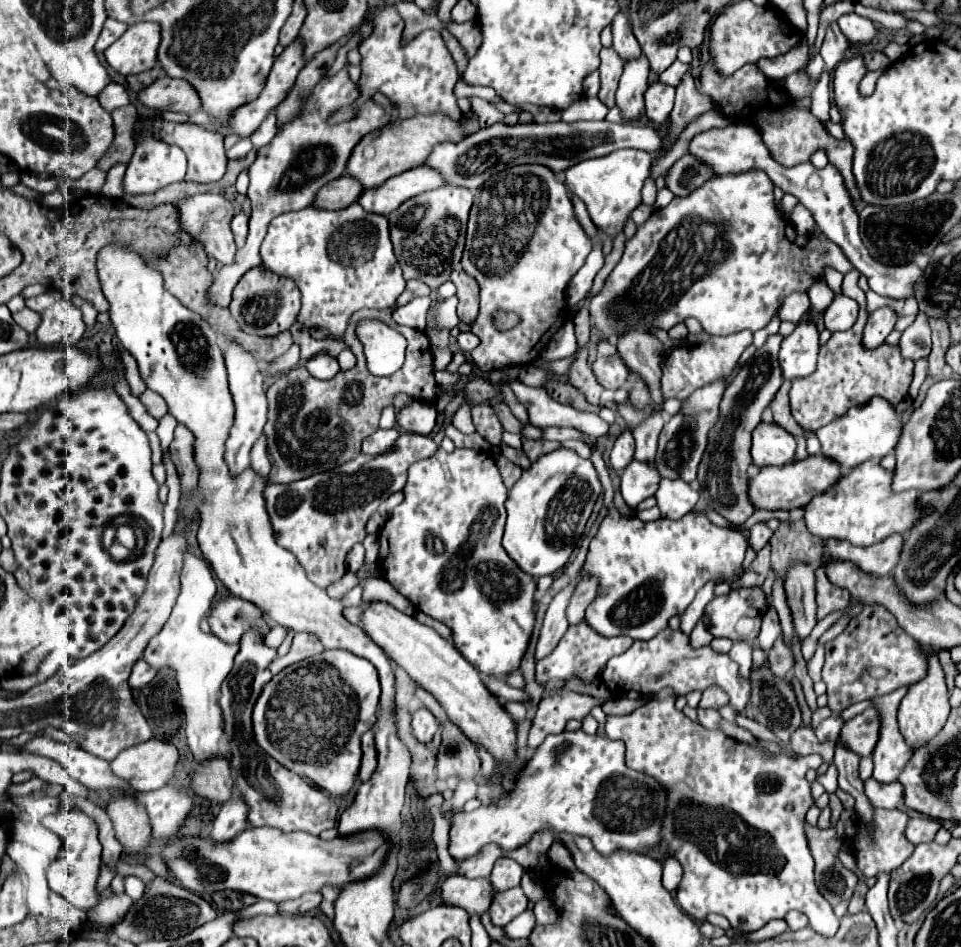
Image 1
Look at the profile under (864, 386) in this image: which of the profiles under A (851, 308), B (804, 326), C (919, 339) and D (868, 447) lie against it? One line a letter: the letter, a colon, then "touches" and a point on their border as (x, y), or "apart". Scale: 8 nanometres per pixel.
A: touches (857, 314)
B: touches (815, 366)
C: touches (903, 356)
D: touches (855, 406)

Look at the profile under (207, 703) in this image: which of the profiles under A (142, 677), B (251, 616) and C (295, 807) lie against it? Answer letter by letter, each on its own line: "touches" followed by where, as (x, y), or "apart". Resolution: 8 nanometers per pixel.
A: touches (149, 664)
B: touches (222, 640)
C: touches (220, 687)

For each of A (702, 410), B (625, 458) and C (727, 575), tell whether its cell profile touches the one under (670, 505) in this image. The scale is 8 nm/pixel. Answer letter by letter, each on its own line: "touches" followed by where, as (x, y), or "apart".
A: touches (675, 478)
B: apart
C: touches (679, 518)

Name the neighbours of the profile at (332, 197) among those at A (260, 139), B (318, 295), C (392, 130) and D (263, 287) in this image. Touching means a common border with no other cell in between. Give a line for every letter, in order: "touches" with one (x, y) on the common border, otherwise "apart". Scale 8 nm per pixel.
A: apart
B: touches (333, 209)
C: touches (355, 179)
D: apart

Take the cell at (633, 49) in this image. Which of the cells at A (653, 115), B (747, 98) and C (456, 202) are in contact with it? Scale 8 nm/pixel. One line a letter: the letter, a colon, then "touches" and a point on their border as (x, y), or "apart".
A: apart
B: apart
C: apart

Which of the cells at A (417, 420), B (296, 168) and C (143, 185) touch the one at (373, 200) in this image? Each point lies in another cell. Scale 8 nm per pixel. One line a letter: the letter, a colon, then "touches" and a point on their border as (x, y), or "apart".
A: apart
B: apart
C: apart

